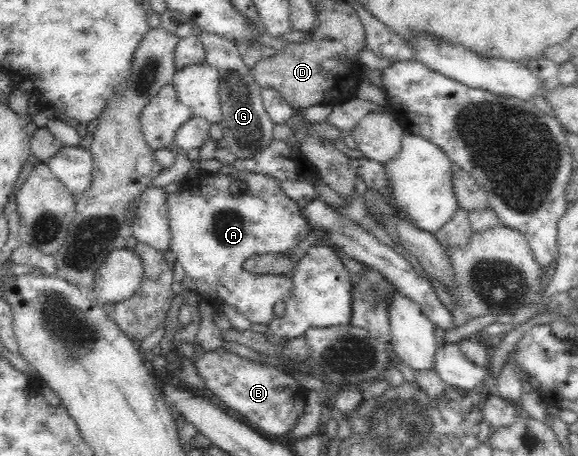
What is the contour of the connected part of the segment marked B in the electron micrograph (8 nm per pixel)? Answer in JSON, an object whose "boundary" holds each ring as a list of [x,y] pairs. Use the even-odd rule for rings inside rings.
{"boundary":[[[222,348],[222,364],[204,364],[204,362],[208,360],[198,362],[195,367],[204,380],[206,388],[220,398],[228,408],[236,411],[239,418],[244,418],[246,423],[252,425],[266,437],[276,436],[278,438],[278,436],[289,434],[288,432],[298,423],[298,419],[305,414],[306,388],[300,385],[290,373],[284,373],[270,365],[238,356],[224,348]]]}

